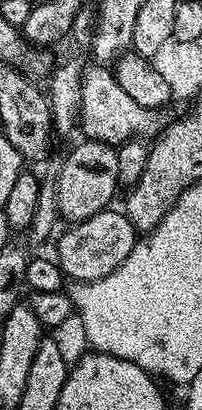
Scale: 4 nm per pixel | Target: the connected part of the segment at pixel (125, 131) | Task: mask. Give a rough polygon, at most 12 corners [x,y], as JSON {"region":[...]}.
{"region":[[104,64],[84,70],[80,132],[114,147],[156,138],[162,114]]}

